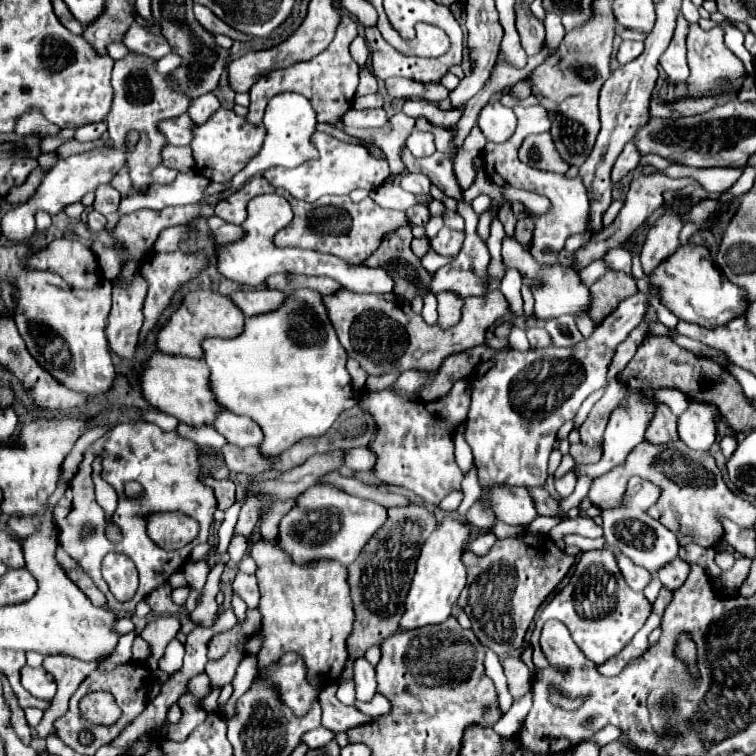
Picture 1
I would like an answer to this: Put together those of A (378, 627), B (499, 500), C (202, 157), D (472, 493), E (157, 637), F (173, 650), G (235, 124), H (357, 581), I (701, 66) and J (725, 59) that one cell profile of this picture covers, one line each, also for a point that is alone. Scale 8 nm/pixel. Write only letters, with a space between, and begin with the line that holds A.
A H
B
C G
D
E
F
I J

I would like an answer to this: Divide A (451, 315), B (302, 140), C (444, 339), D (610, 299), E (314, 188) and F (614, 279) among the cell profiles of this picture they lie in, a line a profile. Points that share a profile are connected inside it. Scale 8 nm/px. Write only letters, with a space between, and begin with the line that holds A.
A
B
C
D F
E

